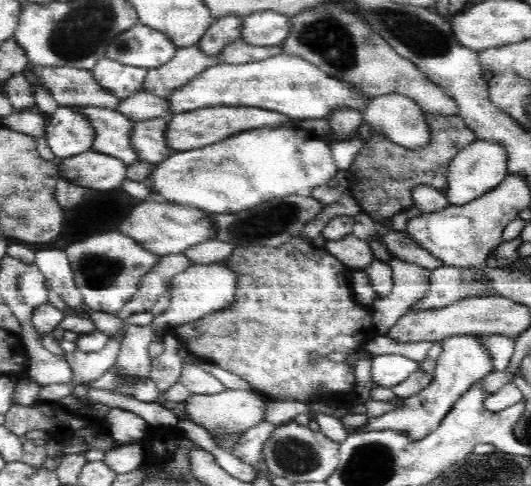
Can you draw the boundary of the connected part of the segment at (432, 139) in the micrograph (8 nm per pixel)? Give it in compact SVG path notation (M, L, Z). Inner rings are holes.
M424 112L424 119L428 124L428 145L418 149L406 149L402 145L388 141L383 134L374 134L364 142L349 167L350 173L354 174L355 178L351 196L359 204L362 212L387 228L390 228L392 217L414 207L415 199L412 198L412 192L420 185L428 185L446 195L449 189L450 161L462 148L477 139L472 129L466 125L464 118L459 115L445 116Z

